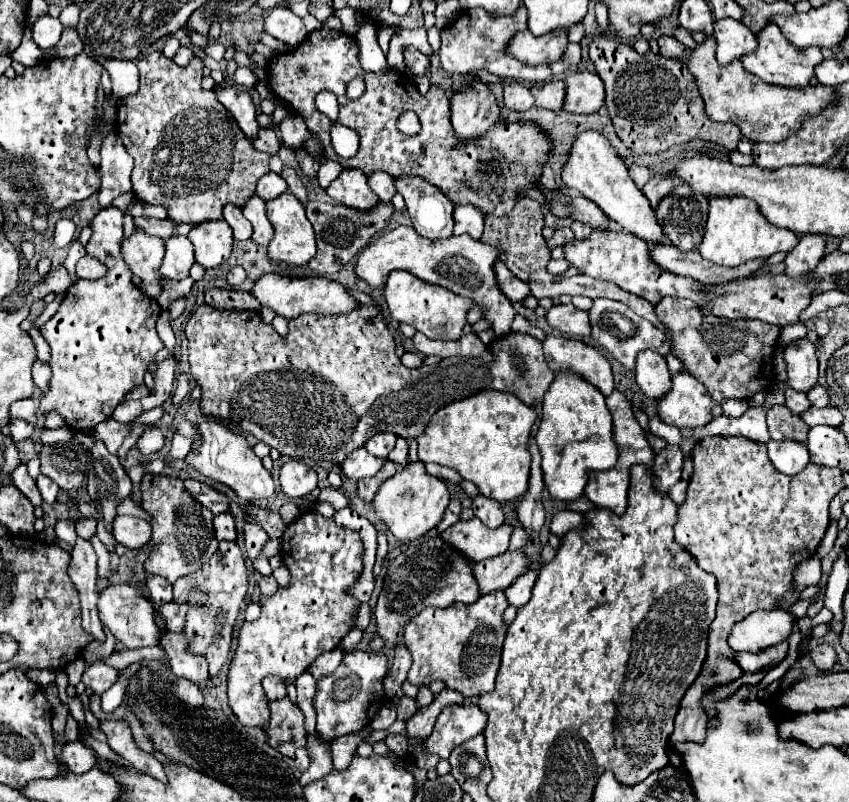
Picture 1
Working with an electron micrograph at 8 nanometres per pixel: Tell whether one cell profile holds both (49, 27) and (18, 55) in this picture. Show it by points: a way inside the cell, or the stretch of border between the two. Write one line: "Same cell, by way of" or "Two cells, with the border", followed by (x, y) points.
Two cells, with the border (29, 26), (31, 29), (33, 42), (35, 42), (36, 47), (39, 47), (44, 53)

